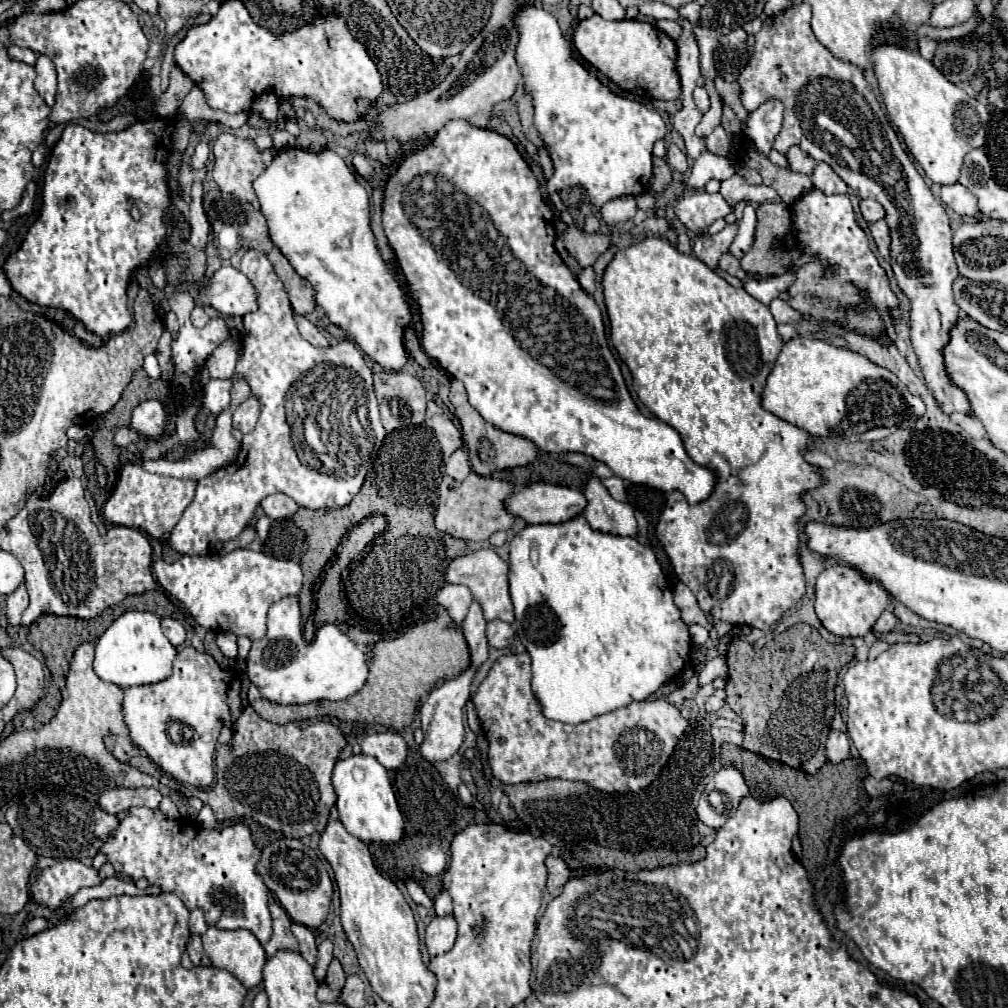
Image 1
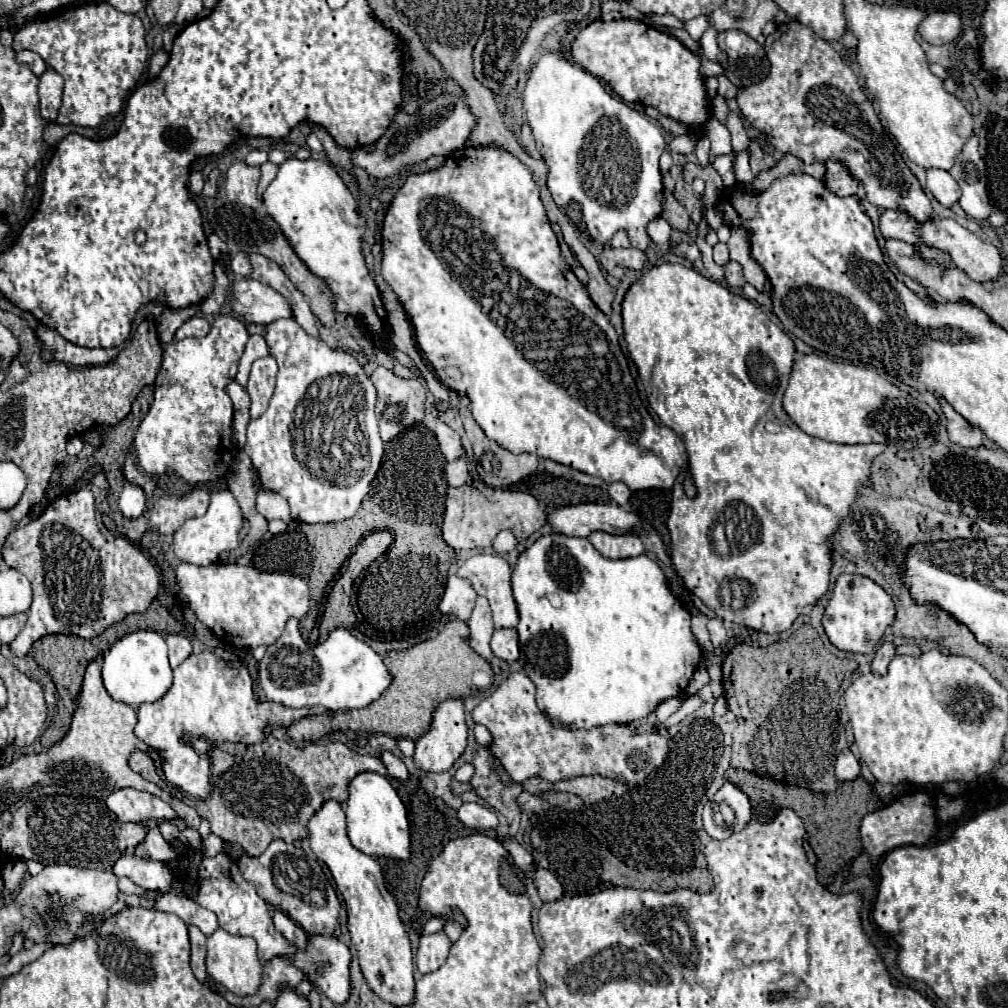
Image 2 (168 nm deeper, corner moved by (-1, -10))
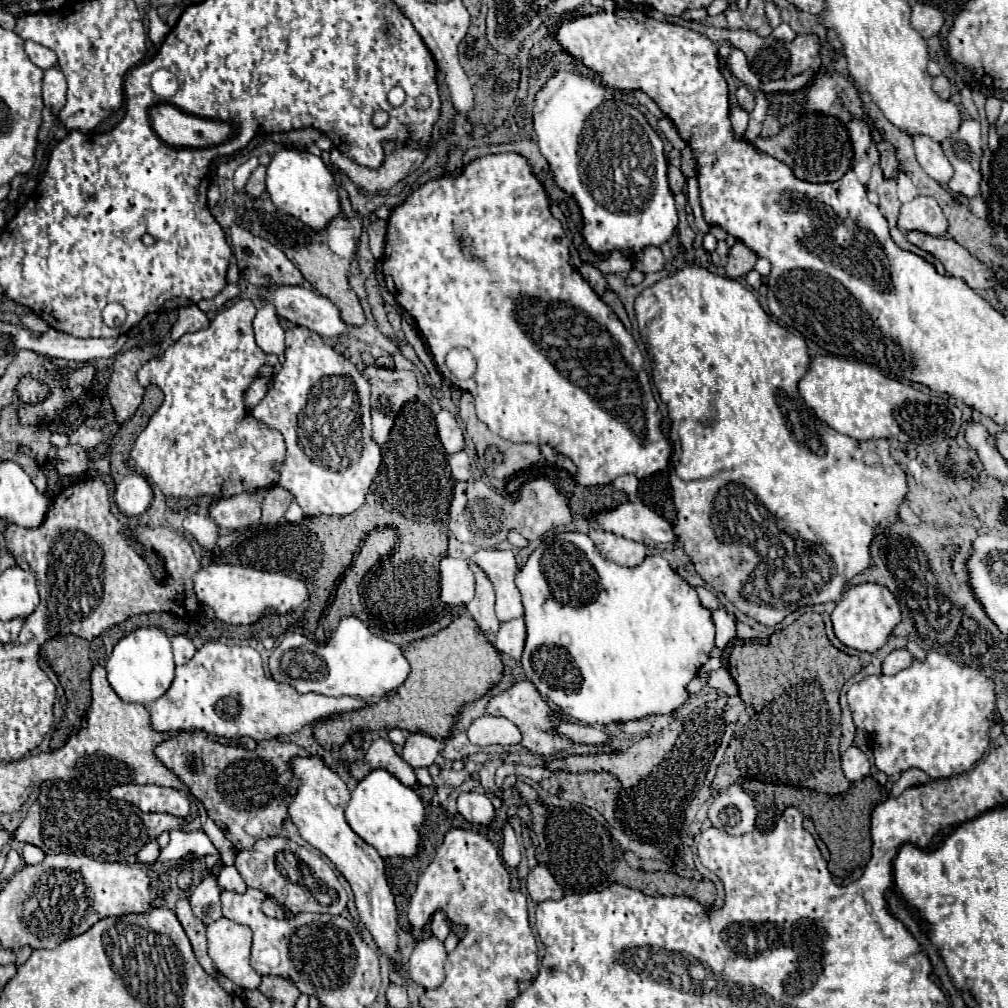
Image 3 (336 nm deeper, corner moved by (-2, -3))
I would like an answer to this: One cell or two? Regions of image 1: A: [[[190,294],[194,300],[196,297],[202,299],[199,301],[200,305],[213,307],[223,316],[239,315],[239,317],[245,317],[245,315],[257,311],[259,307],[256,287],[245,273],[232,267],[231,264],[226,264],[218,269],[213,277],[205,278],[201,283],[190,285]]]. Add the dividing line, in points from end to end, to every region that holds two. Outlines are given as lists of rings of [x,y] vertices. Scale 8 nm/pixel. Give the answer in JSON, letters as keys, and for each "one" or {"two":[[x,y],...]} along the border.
{"A":"one"}

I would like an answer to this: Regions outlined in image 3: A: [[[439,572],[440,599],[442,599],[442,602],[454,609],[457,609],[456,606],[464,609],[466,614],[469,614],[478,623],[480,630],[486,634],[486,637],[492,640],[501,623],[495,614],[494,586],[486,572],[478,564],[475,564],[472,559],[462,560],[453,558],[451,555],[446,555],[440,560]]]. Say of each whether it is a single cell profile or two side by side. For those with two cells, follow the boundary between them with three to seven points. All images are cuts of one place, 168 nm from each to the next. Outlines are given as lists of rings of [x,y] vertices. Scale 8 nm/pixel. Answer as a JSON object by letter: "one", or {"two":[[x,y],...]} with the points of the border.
{"A":{"two":[[468,560],[467,566],[474,579],[474,594],[464,608]]}}

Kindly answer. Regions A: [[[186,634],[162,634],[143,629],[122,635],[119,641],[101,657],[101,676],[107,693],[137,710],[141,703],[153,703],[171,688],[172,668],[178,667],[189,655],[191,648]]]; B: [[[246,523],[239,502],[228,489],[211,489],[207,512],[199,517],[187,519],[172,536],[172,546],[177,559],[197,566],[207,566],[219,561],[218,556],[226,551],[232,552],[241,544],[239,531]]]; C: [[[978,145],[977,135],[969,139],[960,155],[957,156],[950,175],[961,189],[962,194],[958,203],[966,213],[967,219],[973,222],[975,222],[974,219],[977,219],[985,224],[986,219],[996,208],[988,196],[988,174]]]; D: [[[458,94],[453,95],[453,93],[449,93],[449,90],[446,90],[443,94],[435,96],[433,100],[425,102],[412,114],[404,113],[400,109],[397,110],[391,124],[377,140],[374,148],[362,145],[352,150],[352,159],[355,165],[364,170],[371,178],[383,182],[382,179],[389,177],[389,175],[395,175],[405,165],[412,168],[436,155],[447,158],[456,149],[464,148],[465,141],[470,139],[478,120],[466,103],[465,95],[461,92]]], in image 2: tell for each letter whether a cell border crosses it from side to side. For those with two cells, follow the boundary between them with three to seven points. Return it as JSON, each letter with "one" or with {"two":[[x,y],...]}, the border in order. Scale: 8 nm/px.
{"A":{"two":[[164,634],[163,638],[167,646],[167,657],[171,668]]},"B":"one","C":"one","D":"one"}

